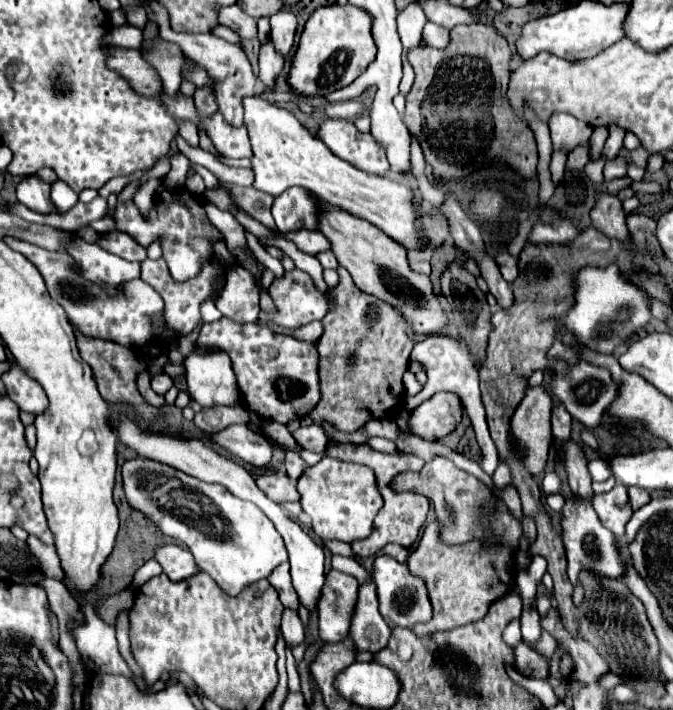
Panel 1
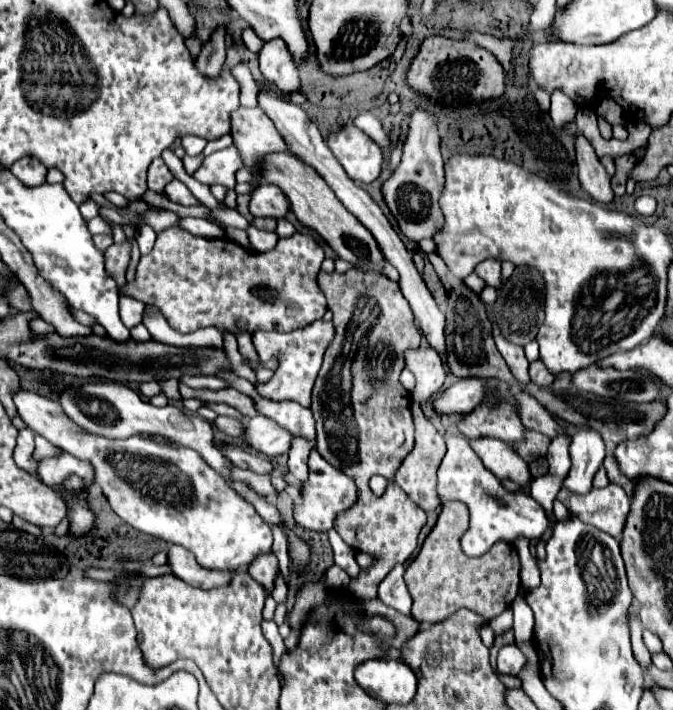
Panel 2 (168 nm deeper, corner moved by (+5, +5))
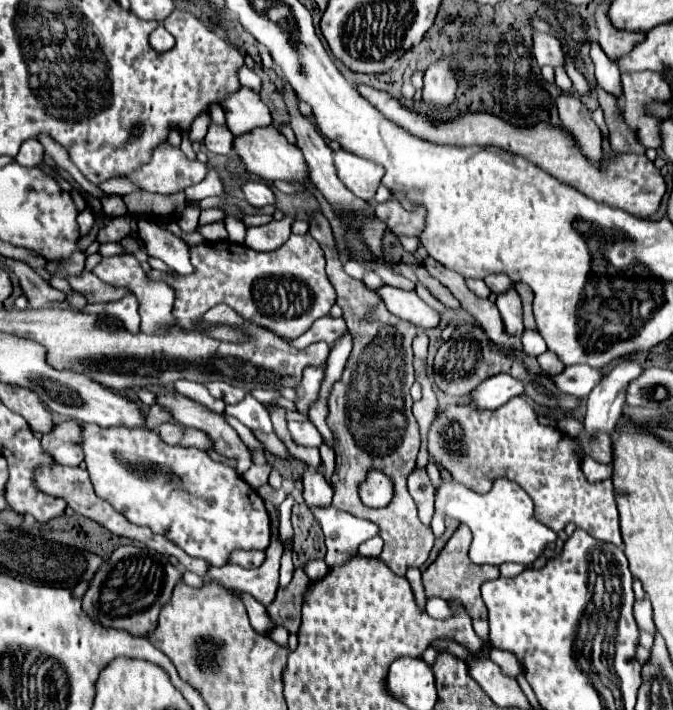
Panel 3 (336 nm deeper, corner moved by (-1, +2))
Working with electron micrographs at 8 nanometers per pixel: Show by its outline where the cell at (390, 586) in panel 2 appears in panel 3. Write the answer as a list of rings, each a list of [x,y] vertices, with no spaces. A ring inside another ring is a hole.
[[[409,568],[407,570],[407,580],[411,584],[411,590],[413,590],[413,596],[417,600],[417,606],[423,610],[425,608],[425,594],[423,594],[423,584],[421,584],[421,570],[419,568]]]

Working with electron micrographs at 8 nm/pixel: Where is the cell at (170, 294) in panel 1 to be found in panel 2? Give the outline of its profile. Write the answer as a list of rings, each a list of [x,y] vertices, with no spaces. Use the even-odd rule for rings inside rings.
[[[171,227],[157,235],[153,251],[139,259],[135,279],[127,281],[119,295],[157,305],[179,333],[203,327],[217,327],[233,335],[243,331],[249,335],[255,331],[291,333],[323,319],[327,311],[325,295],[317,285],[323,259],[321,243],[299,231],[279,239],[271,251],[253,253],[227,237],[205,239]]]

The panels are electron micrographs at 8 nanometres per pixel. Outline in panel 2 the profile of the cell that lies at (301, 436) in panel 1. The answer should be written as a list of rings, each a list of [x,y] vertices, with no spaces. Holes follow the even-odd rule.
[[[295,437],[293,443],[291,443],[291,451],[289,451],[289,473],[297,481],[301,481],[301,483],[305,483],[307,475],[309,475],[307,457],[309,457],[311,447],[315,447],[315,443],[309,443],[303,437]]]

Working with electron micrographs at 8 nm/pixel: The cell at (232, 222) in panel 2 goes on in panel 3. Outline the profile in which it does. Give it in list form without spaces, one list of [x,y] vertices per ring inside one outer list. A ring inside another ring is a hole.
[[[109,194],[105,198],[101,198],[103,211],[110,217],[126,215],[128,210],[120,195]]]

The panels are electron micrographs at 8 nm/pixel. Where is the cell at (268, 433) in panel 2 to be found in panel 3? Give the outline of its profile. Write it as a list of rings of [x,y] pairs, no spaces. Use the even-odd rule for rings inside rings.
[[[287,422],[287,430],[295,444],[299,446],[319,446],[321,434],[311,422]]]

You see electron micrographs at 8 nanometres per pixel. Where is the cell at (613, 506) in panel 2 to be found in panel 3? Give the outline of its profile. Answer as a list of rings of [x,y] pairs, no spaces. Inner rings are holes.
[[[523,396],[511,398],[497,410],[477,410],[471,404],[441,410],[429,430],[429,456],[469,488],[475,480],[491,484],[493,478],[501,476],[517,482],[535,502],[535,518],[555,532],[563,530],[567,522],[575,522],[591,536],[623,546],[613,482],[589,484],[581,472],[573,438],[541,426]]]

